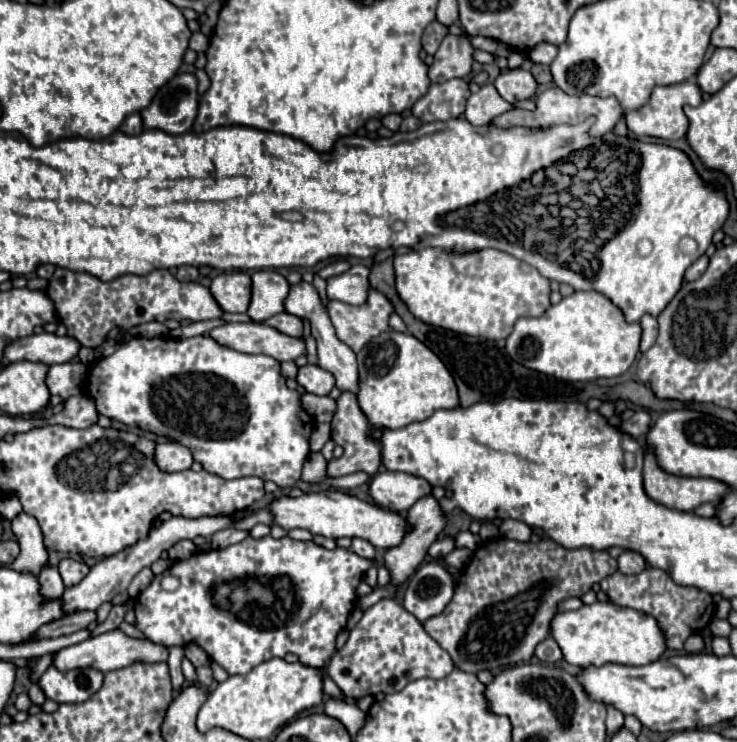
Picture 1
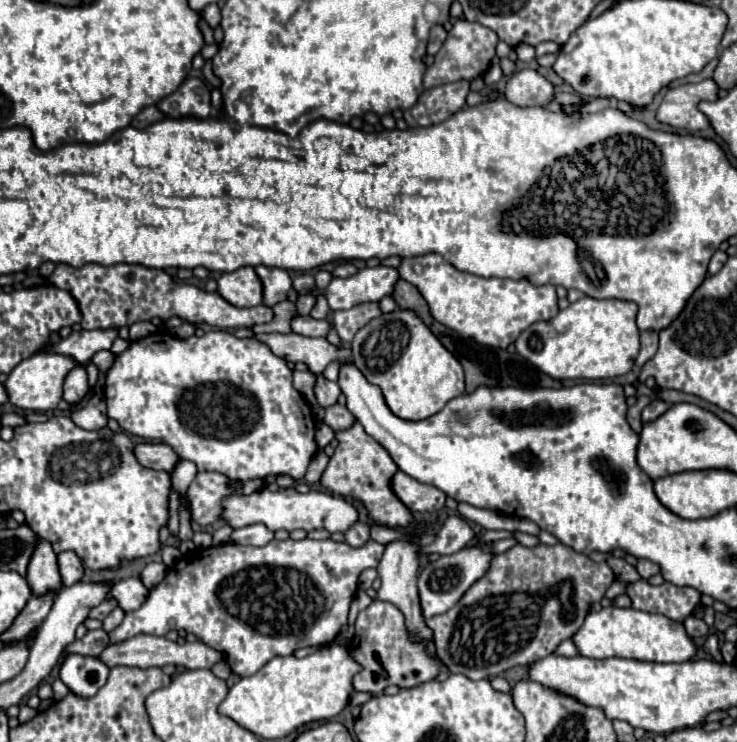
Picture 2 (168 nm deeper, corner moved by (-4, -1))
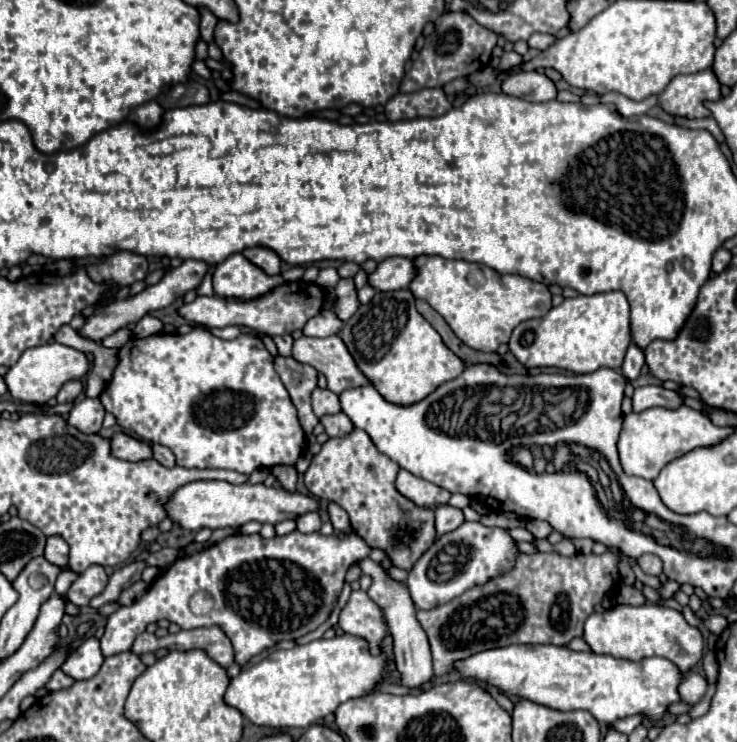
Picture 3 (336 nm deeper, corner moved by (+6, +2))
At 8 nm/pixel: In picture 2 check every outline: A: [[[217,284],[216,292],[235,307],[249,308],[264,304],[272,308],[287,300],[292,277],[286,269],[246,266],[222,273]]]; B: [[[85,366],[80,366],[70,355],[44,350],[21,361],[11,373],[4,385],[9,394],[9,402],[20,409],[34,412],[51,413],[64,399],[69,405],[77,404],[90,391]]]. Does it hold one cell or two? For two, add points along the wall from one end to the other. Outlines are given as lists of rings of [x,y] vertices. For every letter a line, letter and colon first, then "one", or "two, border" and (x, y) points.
A: two, border (254, 267), (254, 271), (261, 281), (263, 303)
B: two, border (79, 366), (75, 366), (66, 375), (62, 385), (62, 398)

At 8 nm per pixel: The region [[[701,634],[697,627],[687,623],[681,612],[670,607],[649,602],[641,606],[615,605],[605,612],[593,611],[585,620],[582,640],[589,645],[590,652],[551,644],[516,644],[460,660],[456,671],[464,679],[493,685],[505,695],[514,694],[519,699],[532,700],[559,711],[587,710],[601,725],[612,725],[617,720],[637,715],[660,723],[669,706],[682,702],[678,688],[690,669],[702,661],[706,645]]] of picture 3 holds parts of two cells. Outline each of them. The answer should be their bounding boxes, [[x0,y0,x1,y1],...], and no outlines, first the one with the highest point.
[[582,602,706,673],[456,644,687,725]]

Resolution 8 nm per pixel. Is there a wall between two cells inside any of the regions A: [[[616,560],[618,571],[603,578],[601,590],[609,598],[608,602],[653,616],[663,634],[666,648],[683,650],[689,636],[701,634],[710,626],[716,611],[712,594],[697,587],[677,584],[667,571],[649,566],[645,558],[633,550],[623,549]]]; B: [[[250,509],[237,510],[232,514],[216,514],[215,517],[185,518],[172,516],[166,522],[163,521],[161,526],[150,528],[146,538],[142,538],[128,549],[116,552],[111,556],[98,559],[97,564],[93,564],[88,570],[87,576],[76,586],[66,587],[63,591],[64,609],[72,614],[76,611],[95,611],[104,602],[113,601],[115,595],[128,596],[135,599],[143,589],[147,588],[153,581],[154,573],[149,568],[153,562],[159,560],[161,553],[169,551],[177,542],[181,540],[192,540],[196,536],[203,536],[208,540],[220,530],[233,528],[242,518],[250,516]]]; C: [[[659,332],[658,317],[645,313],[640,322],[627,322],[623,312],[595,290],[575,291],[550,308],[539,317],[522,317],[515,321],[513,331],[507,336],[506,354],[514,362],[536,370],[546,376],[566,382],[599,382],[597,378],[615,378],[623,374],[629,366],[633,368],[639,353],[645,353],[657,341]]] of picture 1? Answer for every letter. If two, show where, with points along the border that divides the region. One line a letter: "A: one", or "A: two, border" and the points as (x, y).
A: two, border (648, 565), (638, 573), (628, 574), (617, 571)
B: two, border (148, 567), (143, 567), (132, 578), (126, 589), (127, 595)
C: two, border (640, 322), (640, 337), (640, 352)

